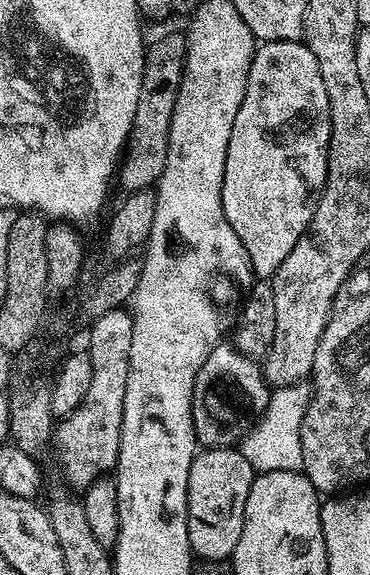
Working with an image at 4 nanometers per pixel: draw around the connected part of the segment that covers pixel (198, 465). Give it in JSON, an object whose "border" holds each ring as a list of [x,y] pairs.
{"border":[[[211,446],[194,454],[193,463],[189,468],[186,478],[187,512],[189,523],[189,548],[198,559],[201,558],[225,558],[232,555],[235,544],[239,542],[241,524],[245,519],[245,501],[247,492],[253,483],[255,472],[251,464],[241,455],[240,449],[227,446]]]}

